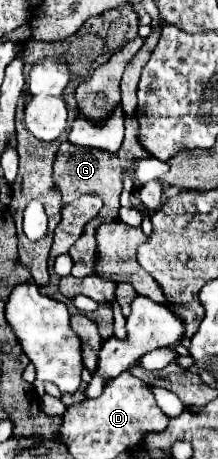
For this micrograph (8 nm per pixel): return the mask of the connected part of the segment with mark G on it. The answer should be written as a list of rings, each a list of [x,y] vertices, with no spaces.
[[[133,115],[125,117],[125,139],[123,139],[121,149],[113,155],[103,153],[101,149],[87,149],[87,147],[79,147],[79,145],[69,145],[69,141],[61,145],[53,169],[55,169],[55,183],[63,193],[63,201],[75,201],[81,195],[93,193],[93,195],[99,195],[105,203],[101,213],[85,225],[83,235],[77,239],[77,243],[69,251],[71,257],[75,259],[75,267],[73,267],[75,277],[87,277],[87,253],[89,253],[89,245],[95,245],[95,229],[107,221],[119,219],[119,209],[121,209],[119,195],[123,191],[123,173],[133,175],[135,173],[133,163],[137,159],[147,159],[147,157],[151,157],[151,153],[147,153],[143,149],[143,145],[139,145],[139,121]]]

